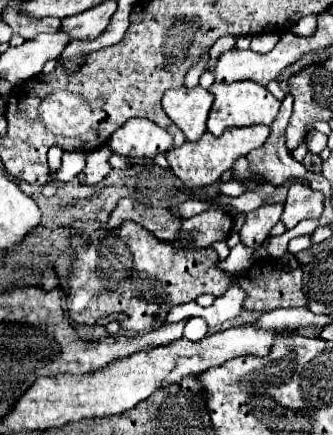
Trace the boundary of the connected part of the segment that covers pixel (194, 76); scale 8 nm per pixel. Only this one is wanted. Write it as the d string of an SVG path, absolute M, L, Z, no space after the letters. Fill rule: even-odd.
M205 52L201 56L199 62L195 66L190 68L190 70L187 72L184 80L184 85L187 88L193 88L199 85L200 76L205 71L204 67L205 64L208 62L208 60L209 60L209 53Z

